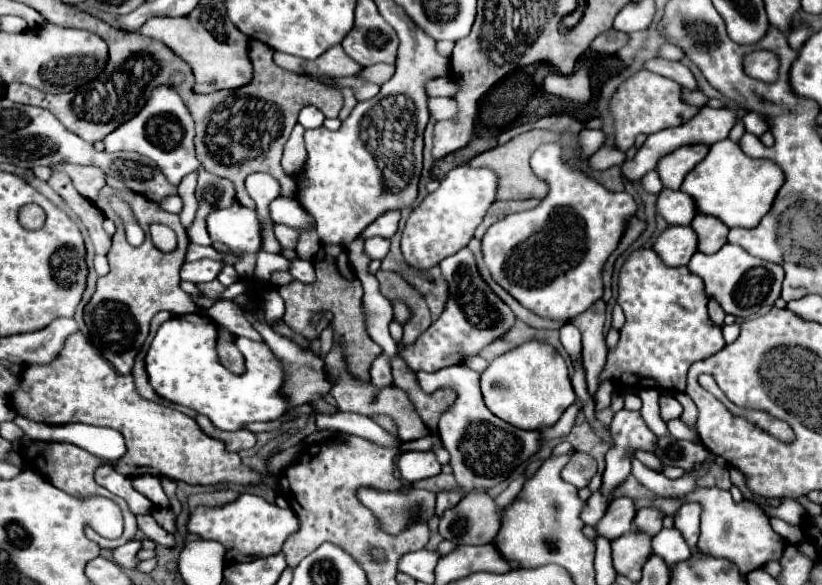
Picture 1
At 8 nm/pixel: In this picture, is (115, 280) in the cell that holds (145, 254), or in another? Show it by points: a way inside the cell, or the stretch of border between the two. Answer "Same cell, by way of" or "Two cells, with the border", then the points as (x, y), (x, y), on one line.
Same cell, by way of (126, 263)

